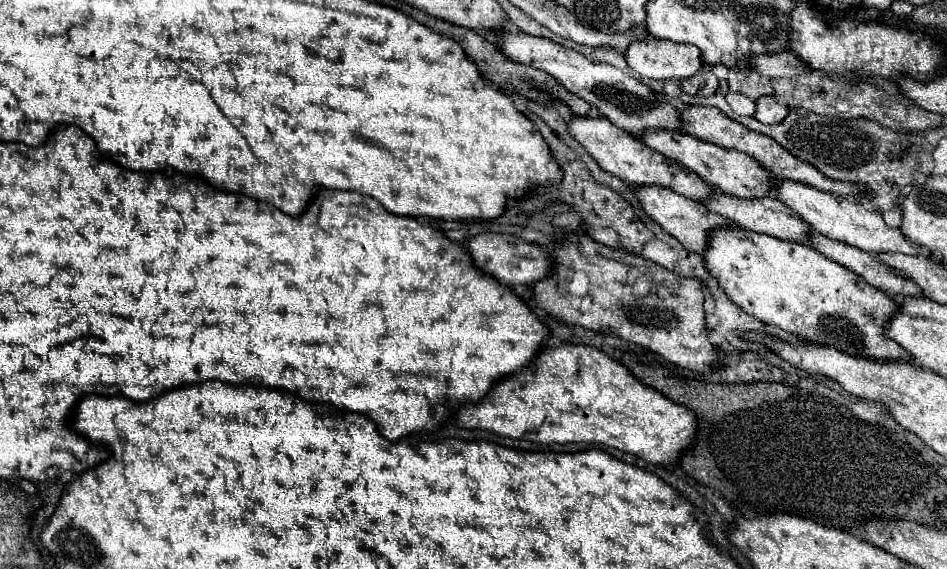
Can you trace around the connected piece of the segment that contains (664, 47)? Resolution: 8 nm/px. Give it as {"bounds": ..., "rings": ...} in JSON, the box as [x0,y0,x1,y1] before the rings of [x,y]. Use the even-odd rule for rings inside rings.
{"bounds":[626,35,702,79],"rings":[[[650,35],[646,43],[630,43],[626,61],[644,79],[684,79],[692,77],[702,65],[698,47],[658,41]]]}

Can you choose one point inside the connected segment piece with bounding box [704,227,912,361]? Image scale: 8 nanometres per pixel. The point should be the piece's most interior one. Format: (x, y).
(787, 285)

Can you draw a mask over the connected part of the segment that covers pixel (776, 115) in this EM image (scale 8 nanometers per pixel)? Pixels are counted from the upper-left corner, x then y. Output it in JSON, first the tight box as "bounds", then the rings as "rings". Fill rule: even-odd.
{"bounds":[756,97,790,125],"rings":[[[760,97],[756,101],[756,119],[766,123],[766,125],[772,125],[772,123],[780,123],[786,115],[790,113],[788,105],[782,105],[780,101],[776,101],[776,97]]]}

